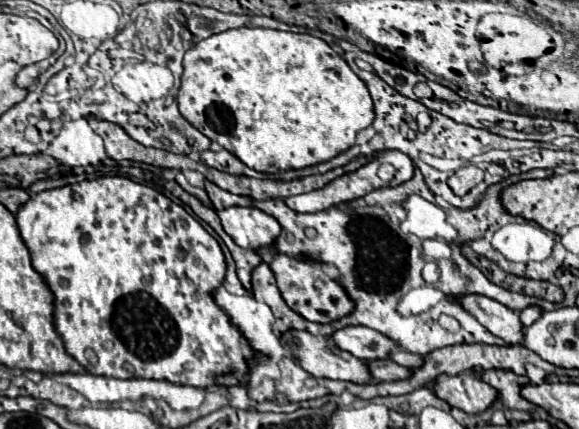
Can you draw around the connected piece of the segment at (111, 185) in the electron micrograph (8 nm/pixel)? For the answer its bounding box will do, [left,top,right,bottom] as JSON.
[16,176,252,388]

